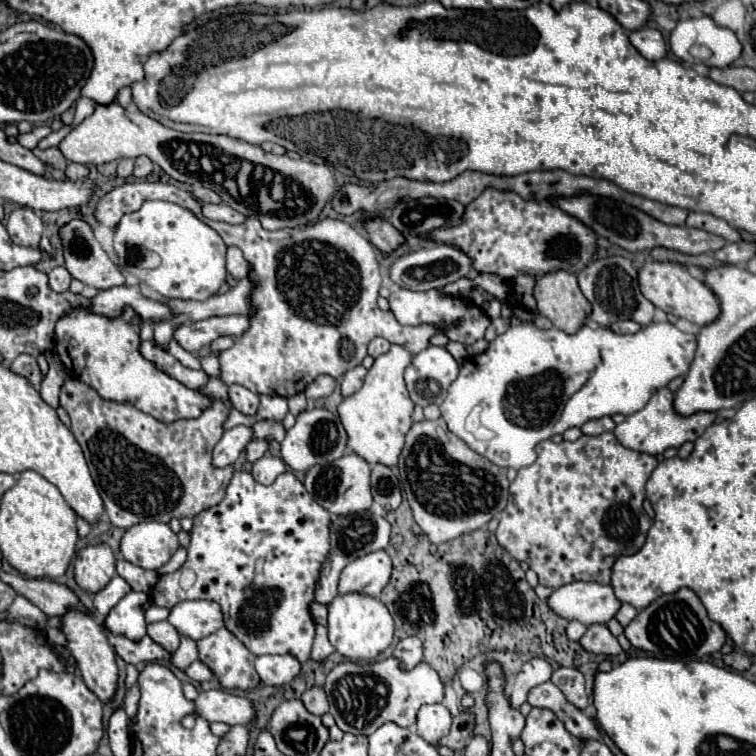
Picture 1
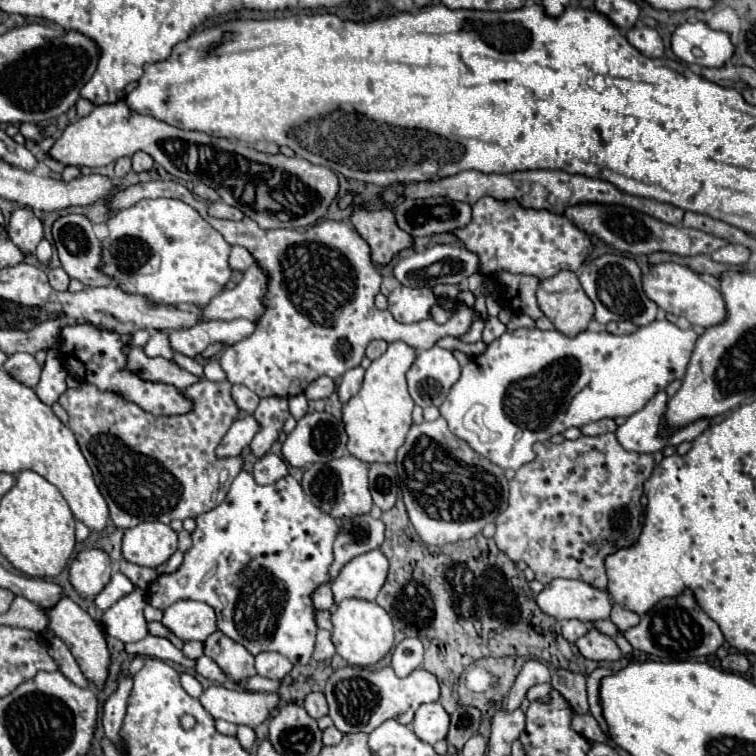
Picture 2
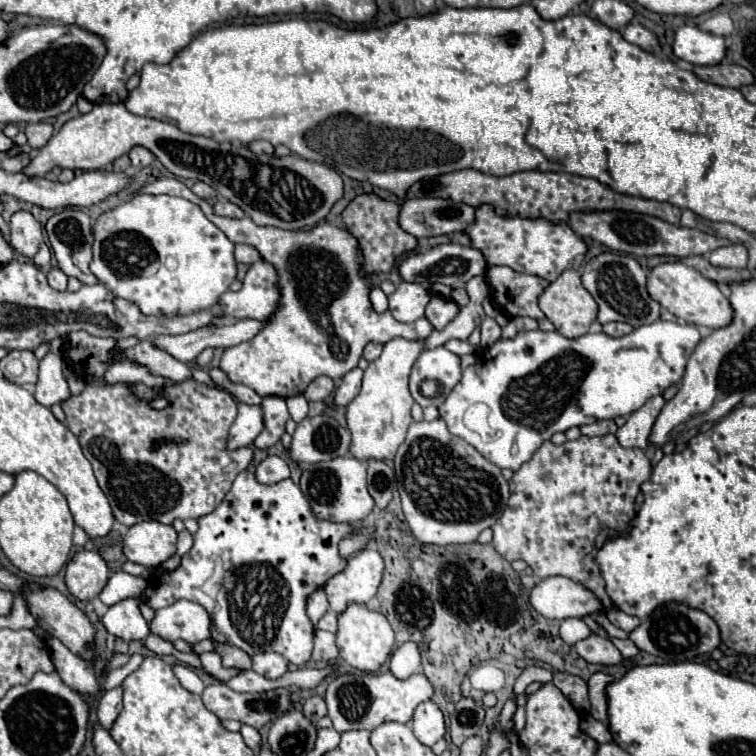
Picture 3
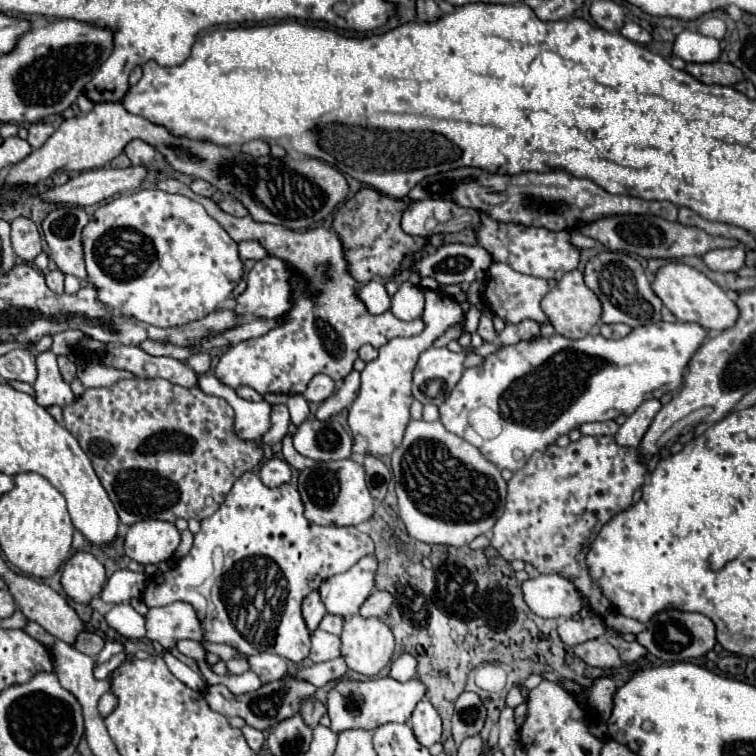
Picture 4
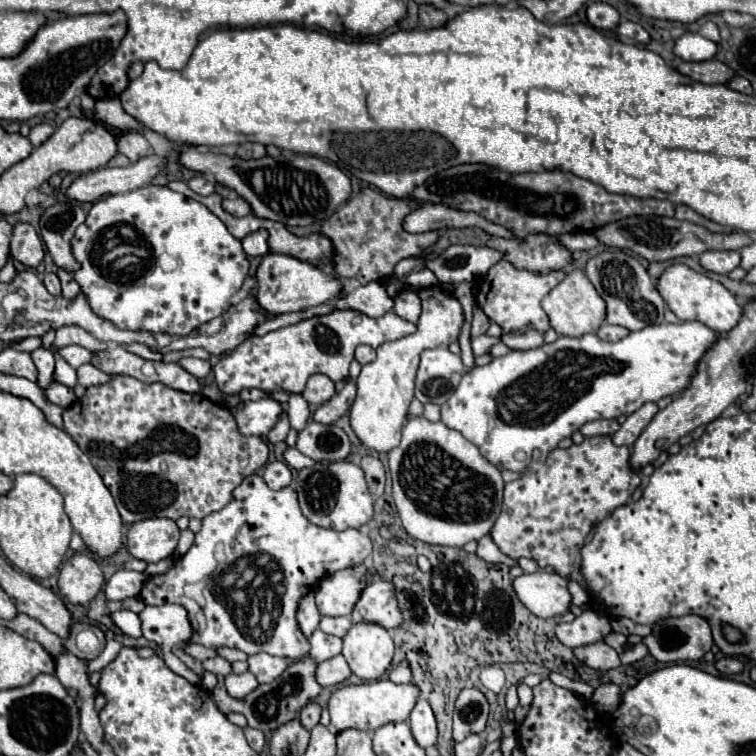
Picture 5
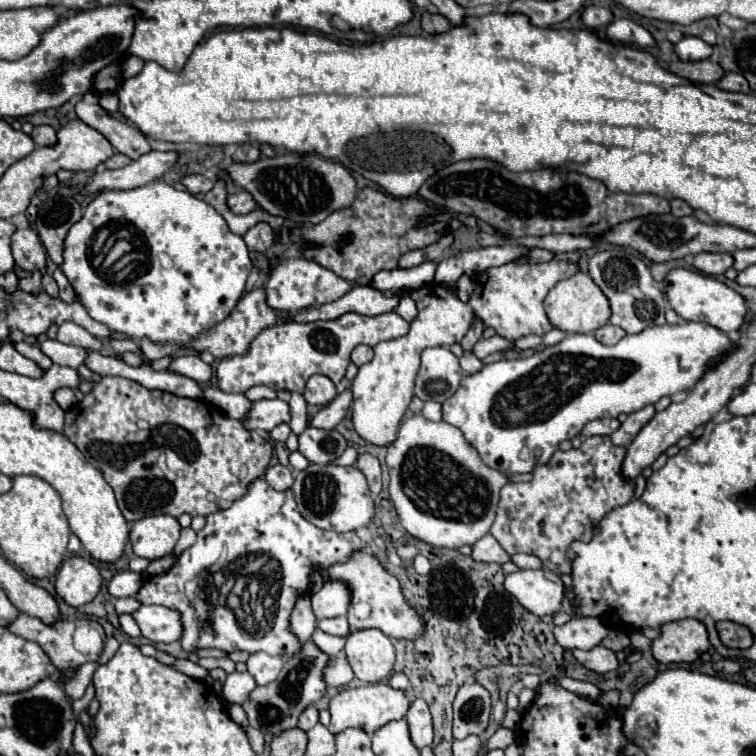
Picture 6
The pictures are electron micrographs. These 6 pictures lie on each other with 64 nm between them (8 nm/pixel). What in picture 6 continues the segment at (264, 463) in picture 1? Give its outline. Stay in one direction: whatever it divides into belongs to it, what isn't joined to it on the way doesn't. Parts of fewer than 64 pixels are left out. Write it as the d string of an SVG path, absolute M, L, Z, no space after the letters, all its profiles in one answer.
M274 464L274 466L266 468L264 480L266 480L274 490L288 490L288 488L294 484L294 478L292 478L290 468L286 468L286 466L282 466L282 464Z

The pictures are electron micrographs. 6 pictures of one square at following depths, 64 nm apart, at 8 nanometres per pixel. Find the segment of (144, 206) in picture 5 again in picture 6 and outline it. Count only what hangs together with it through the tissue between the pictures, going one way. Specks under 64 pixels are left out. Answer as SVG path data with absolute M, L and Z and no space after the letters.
M154 180L154 182L150 182L146 186L140 186L140 188L134 188L134 190L102 190L102 192L98 192L92 198L92 202L84 208L82 218L68 230L66 240L64 240L64 254L62 256L64 256L64 262L60 264L60 270L64 272L70 286L74 288L76 300L86 308L86 312L94 320L106 324L112 332L126 334L134 342L140 342L142 338L148 338L156 344L176 342L180 346L196 340L202 330L208 330L208 328L220 324L234 310L240 296L244 294L246 278L252 270L252 260L250 260L250 252L248 252L248 246L246 246L244 238L238 236L238 234L232 234L226 220L212 206L206 204L204 200L192 196L190 192L176 190L174 186L170 186L162 180Z

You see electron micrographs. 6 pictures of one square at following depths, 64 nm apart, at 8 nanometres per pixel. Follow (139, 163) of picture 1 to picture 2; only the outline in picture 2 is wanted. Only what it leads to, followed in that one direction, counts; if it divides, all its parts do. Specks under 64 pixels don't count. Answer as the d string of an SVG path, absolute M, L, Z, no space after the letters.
M136 152L136 154L132 156L132 168L134 168L136 172L150 170L152 164L154 164L154 160L152 160L152 156L146 154L146 152Z

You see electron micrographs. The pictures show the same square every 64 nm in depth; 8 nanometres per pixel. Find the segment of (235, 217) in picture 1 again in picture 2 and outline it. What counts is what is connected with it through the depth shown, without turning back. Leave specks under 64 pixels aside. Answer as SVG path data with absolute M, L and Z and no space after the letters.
M214 202L214 204L210 204L208 206L208 212L210 212L210 216L214 216L214 218L226 218L226 220L242 220L244 218L244 214L238 210L238 208L234 208L234 206L228 206L228 204L224 204L224 202Z

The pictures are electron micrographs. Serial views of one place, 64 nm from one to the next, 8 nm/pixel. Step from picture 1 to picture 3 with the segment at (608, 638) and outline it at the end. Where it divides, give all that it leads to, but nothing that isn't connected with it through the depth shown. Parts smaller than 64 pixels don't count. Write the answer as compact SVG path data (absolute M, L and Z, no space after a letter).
M598 634L588 636L586 640L580 640L578 644L574 644L574 650L578 652L578 656L582 656L590 664L614 666L622 662L618 648L608 638L602 638Z

